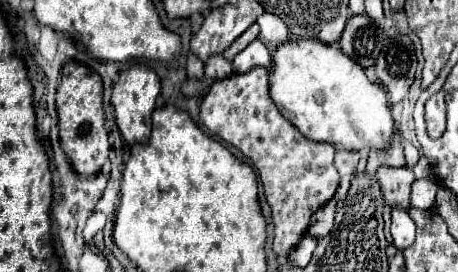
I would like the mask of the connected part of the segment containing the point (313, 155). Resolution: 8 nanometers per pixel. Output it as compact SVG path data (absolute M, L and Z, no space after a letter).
M267 68L215 80L203 94L201 122L221 140L235 146L255 166L275 224L273 250L277 256L287 256L303 238L311 216L329 202L337 190L339 174L333 164L335 148L301 136L301 132L281 116L269 96Z

